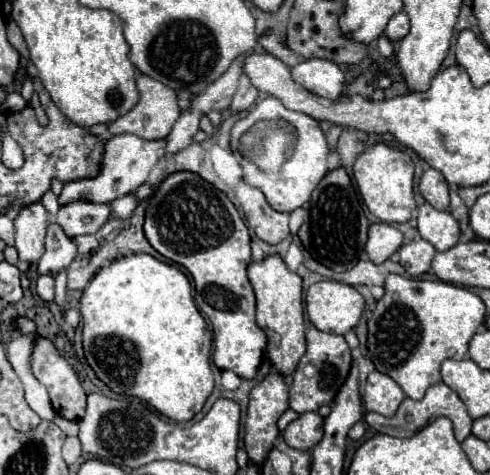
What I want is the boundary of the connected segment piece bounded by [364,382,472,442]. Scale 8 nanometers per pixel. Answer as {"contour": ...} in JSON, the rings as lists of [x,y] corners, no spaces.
{"contour":[[[442,382],[436,384],[436,386],[430,386],[428,392],[426,392],[426,396],[424,396],[422,400],[406,398],[406,400],[400,404],[398,412],[394,414],[394,418],[386,418],[386,416],[380,416],[380,414],[376,414],[376,412],[368,412],[364,418],[366,418],[366,422],[368,422],[374,430],[378,430],[378,432],[382,432],[382,434],[396,436],[396,438],[408,438],[408,436],[416,434],[420,428],[424,428],[430,420],[434,420],[434,418],[438,418],[438,416],[446,416],[446,418],[452,420],[454,432],[456,432],[456,440],[458,440],[458,442],[462,442],[466,436],[470,436],[472,418],[468,416],[464,402],[460,400],[460,396],[458,396],[452,388],[448,388],[448,386],[442,384]]]}

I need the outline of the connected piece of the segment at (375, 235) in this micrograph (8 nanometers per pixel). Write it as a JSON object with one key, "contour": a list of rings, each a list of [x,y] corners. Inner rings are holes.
{"contour":[[[376,222],[368,230],[368,242],[364,250],[374,264],[382,264],[402,246],[402,240],[404,236],[398,228],[386,222]]]}

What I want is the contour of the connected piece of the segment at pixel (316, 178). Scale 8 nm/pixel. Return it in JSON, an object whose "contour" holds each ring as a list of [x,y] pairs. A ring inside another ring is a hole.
{"contour":[[[268,96],[268,98],[264,98],[262,102],[258,102],[258,104],[254,106],[254,110],[248,112],[246,118],[242,118],[242,120],[238,120],[238,122],[234,124],[234,130],[232,130],[232,152],[236,154],[238,164],[240,164],[242,170],[244,170],[244,182],[248,182],[250,186],[258,186],[258,188],[264,192],[264,196],[266,196],[266,200],[270,202],[270,206],[272,206],[274,210],[278,210],[278,212],[292,212],[292,210],[304,206],[304,204],[310,200],[312,190],[318,186],[318,182],[320,182],[320,180],[326,176],[326,172],[328,172],[328,164],[326,164],[328,142],[326,142],[326,138],[324,138],[324,134],[322,134],[322,130],[320,130],[320,126],[318,126],[318,120],[310,118],[308,114],[302,114],[302,112],[294,112],[294,110],[284,108],[284,104],[282,104],[278,98],[274,98],[274,96]],[[260,120],[286,120],[286,122],[290,122],[290,124],[296,128],[296,132],[298,132],[294,152],[292,152],[292,156],[282,164],[278,178],[272,178],[270,174],[262,172],[254,162],[248,162],[248,160],[238,152],[238,140],[240,140],[240,136],[242,136],[252,124],[256,124],[256,122],[260,122]]]}

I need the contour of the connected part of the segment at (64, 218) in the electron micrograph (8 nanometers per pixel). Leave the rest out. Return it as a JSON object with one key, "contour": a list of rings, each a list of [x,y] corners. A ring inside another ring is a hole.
{"contour":[[[72,202],[72,206],[62,206],[56,214],[56,224],[62,226],[68,238],[76,238],[82,234],[94,234],[110,214],[110,206],[94,204],[94,202]]]}

